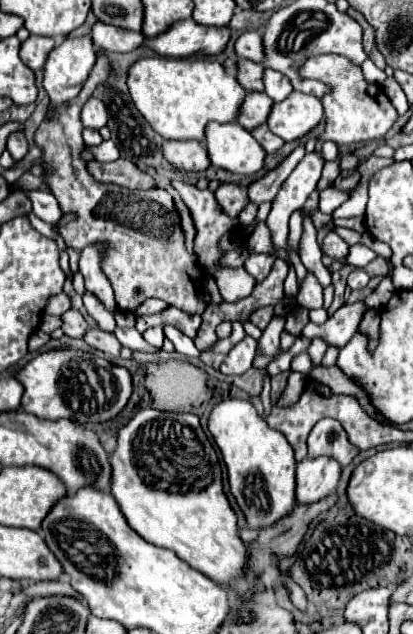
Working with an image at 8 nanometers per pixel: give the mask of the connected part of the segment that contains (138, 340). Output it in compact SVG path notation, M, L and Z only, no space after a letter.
M118 327L118 329L114 331L114 335L116 335L116 339L118 339L124 347L128 347L128 349L132 349L132 351L142 351L142 353L158 353L158 351L160 351L158 347L148 345L148 343L144 341L142 333L138 333L134 327Z

